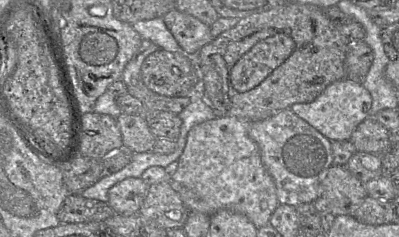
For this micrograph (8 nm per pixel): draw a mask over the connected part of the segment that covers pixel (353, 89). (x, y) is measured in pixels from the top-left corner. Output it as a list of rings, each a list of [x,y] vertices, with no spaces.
[[[340,79],[329,84],[313,101],[293,104],[290,109],[330,141],[349,141],[355,128],[370,117],[372,97],[362,83]]]

